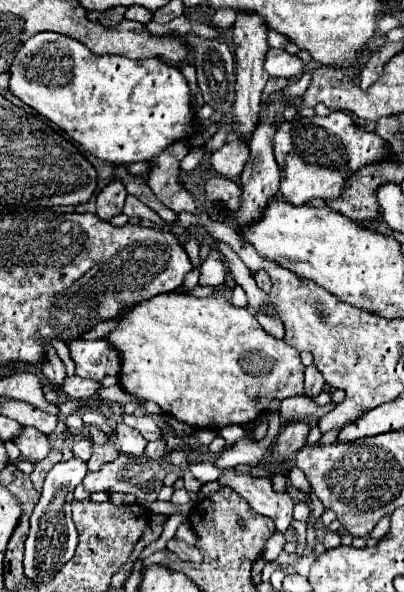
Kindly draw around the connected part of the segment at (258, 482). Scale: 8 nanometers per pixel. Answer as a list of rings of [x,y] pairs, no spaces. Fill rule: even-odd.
[[[232,469],[220,475],[220,485],[234,489],[240,497],[244,497],[250,507],[266,517],[272,517],[276,523],[276,531],[284,533],[292,523],[294,499],[288,491],[274,491],[270,479],[260,479],[248,473],[236,473]]]

